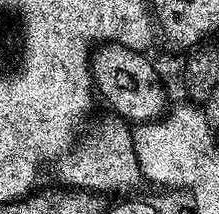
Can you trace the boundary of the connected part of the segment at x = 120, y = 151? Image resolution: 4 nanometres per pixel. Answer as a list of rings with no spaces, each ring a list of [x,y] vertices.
[[[108,114],[97,126],[96,132],[86,136],[58,164],[60,176],[68,183],[65,185],[69,189],[105,194],[104,192],[124,192],[136,183],[141,183],[140,163],[138,154],[134,154],[134,138],[129,121],[115,114]]]

